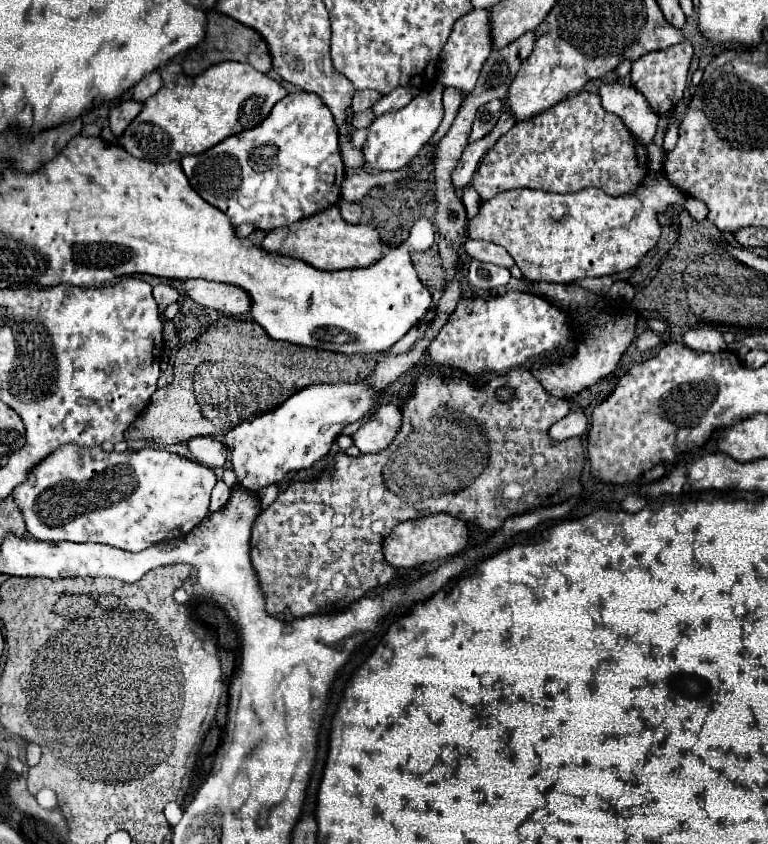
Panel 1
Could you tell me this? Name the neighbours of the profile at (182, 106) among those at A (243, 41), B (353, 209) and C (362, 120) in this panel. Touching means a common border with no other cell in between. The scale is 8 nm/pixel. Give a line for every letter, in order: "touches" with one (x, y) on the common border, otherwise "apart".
A: touches (218, 63)
B: apart
C: apart

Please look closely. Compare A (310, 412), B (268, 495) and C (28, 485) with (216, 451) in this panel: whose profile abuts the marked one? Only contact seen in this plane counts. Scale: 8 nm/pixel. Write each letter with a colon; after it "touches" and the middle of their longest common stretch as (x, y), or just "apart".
A: touches (223, 445)
B: apart
C: touches (202, 464)

